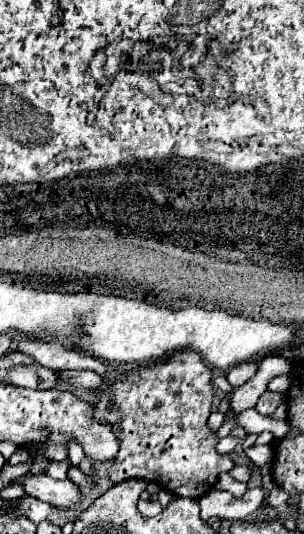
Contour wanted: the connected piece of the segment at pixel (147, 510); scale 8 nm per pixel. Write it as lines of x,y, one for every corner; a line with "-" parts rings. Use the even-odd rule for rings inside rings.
148,498
148,500
140,500
140,502
138,502
138,510
140,510
140,514
142,514
144,518
152,518
152,516
156,516
158,512
162,512
162,506
160,506
158,500

